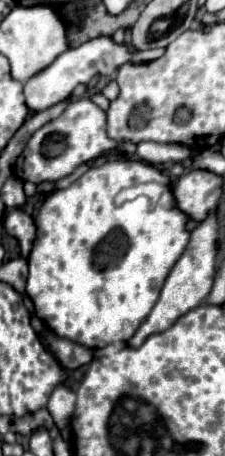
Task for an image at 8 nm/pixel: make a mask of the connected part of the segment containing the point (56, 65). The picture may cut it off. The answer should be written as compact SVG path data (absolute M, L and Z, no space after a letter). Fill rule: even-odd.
M95 37L95 39L91 39L79 47L67 49L47 69L33 75L25 83L25 101L27 101L31 111L35 111L35 113L45 111L45 109L65 101L79 83L87 85L95 75L111 77L123 63L149 61L149 59L153 59L153 57L151 55L133 55L133 49L127 43L115 43L113 37Z

